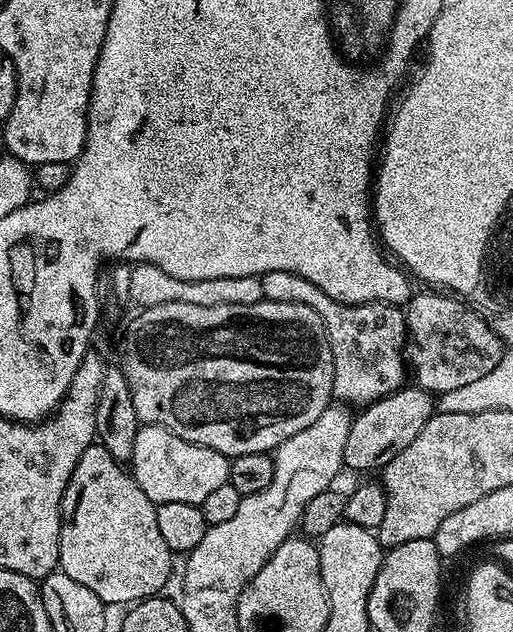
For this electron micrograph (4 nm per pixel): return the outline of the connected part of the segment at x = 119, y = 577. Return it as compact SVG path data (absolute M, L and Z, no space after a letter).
M103 444L88 446L86 452L82 452L82 460L78 460L78 468L74 468L74 476L70 476L70 484L62 500L58 540L59 573L78 580L78 584L90 588L90 592L94 592L94 596L106 604L135 604L144 598L157 597L172 574L174 555L170 548L166 548L166 540L162 540L156 508L157 503L148 499L146 492L138 488L131 473L116 462L114 456L110 456Z

